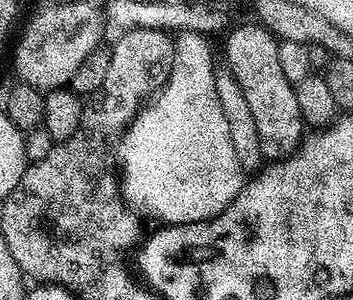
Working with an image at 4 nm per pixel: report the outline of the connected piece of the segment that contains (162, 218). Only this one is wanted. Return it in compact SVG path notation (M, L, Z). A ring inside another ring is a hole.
M183 31L177 36L174 64L168 81L157 98L147 102L130 120L129 127L117 140L118 159L122 162L120 195L126 207L143 220L159 219L159 224L169 225L215 219L243 189L244 172L240 161L236 161L228 120L220 105L210 43L207 36L191 31Z

